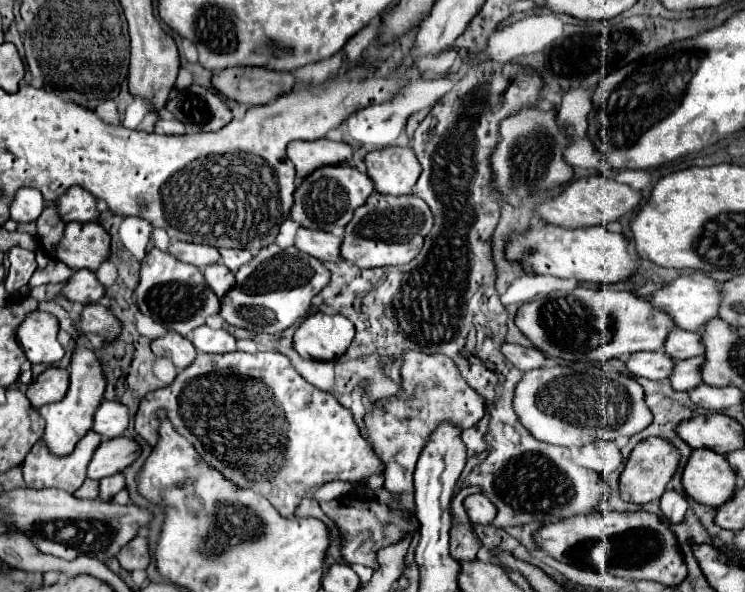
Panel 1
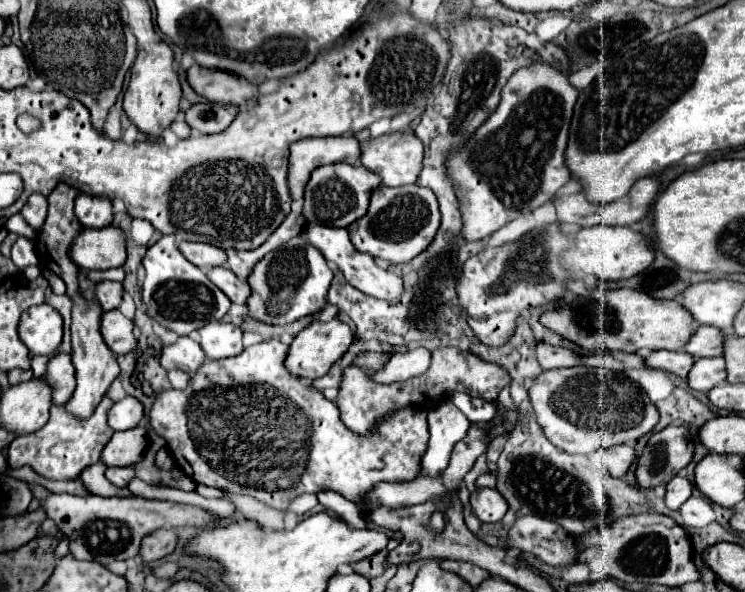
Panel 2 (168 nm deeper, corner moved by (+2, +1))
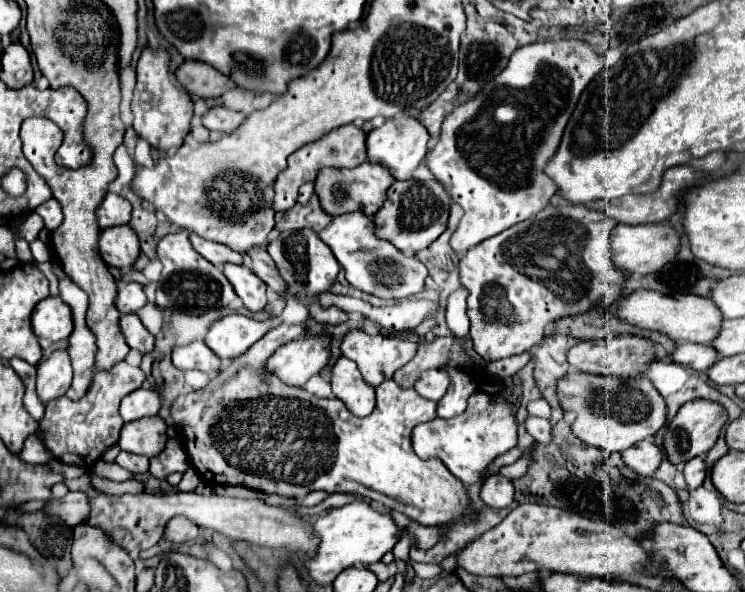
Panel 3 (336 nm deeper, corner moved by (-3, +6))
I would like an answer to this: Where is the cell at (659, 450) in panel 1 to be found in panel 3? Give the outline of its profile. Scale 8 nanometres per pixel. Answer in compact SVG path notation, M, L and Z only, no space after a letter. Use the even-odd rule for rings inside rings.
M693 399L689 403L685 403L675 419L669 423L667 427L667 433L665 433L665 443L663 443L663 451L667 455L667 459L675 465L679 463L687 463L689 459L697 457L697 455L703 455L707 453L715 441L719 439L719 433L723 429L723 425L727 423L727 411L725 407L721 407L719 403L715 401L707 401L707 399Z

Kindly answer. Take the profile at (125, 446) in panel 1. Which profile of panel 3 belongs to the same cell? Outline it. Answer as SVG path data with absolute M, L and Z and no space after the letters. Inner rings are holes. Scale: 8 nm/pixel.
M145 417L139 421L129 421L121 429L119 447L129 453L155 457L165 449L167 425L161 417Z

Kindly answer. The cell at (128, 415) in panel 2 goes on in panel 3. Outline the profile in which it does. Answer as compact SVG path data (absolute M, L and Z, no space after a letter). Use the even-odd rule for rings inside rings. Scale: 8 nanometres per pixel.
M139 387L137 391L129 393L123 401L121 401L121 417L123 421L135 421L141 417L149 417L149 415L157 415L161 409L161 399L159 393L153 389L145 389Z

